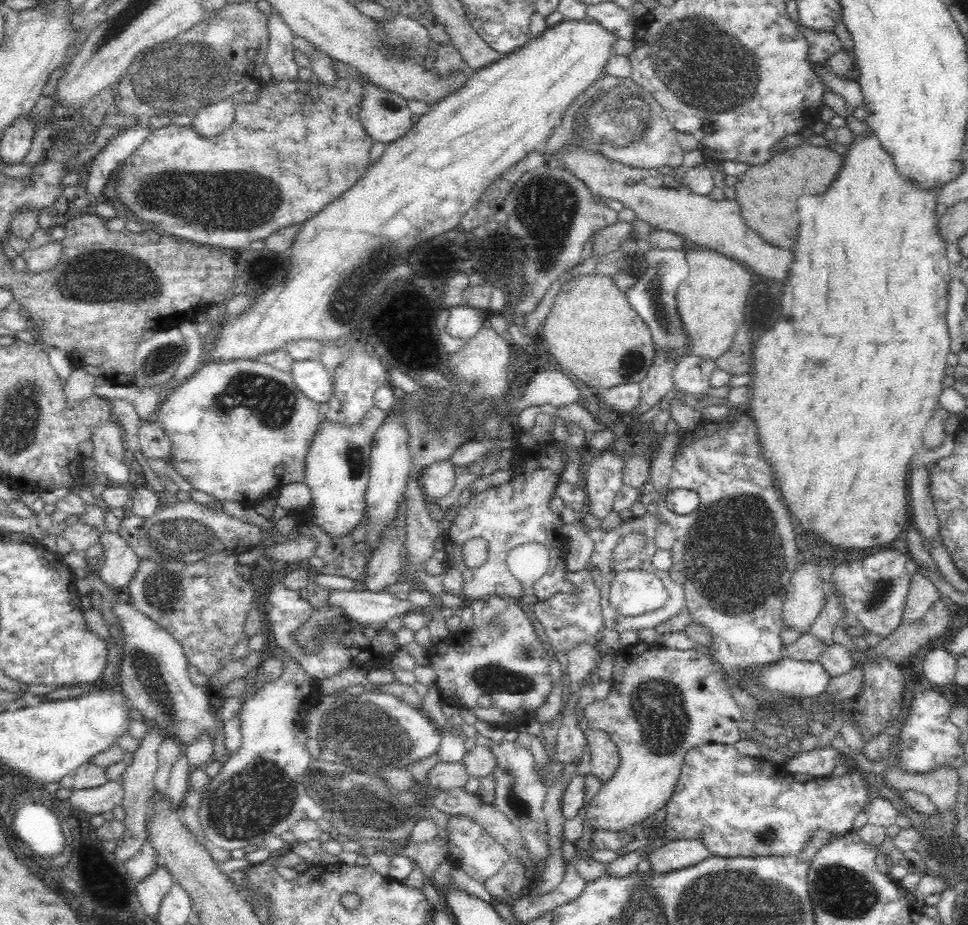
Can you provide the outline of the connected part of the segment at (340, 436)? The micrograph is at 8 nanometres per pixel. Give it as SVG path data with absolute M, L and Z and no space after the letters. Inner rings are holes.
M374 405L356 424L348 425L325 418L316 426L304 456L304 481L311 490L312 521L330 536L351 533L364 514L371 450L375 432L382 425L384 416L386 411Z

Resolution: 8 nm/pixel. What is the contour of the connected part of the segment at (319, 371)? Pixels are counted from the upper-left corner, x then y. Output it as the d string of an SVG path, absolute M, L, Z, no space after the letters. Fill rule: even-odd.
M294 360L289 374L296 387L315 403L327 403L333 396L331 374L320 360Z

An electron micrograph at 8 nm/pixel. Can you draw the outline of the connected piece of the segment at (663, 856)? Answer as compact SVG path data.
M700 839L670 840L649 855L646 866L651 872L672 872L689 868L712 856L708 845Z

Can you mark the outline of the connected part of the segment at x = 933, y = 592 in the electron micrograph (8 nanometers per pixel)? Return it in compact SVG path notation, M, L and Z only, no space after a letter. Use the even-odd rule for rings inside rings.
M919 573L911 575L911 583L907 594L902 623L912 624L921 621L928 612L934 601L942 599L938 589L927 578Z

